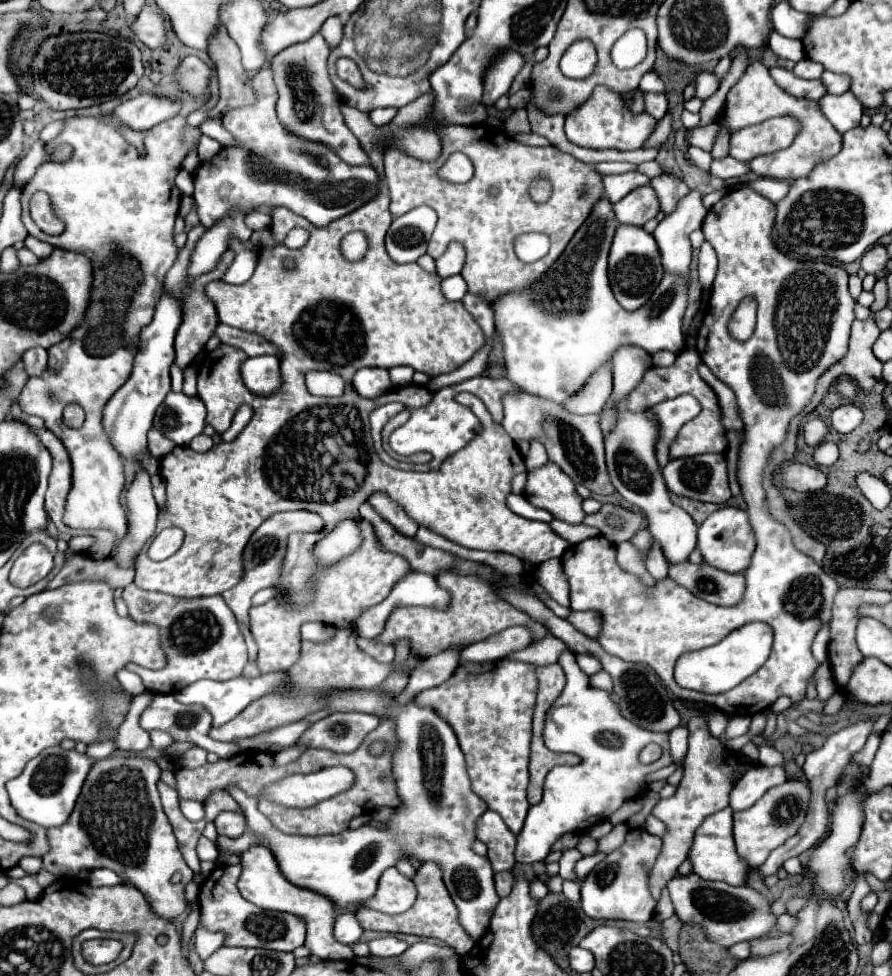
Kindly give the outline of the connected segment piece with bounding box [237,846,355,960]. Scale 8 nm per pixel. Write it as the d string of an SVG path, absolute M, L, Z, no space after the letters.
M253 846L247 852L243 852L241 866L243 866L243 872L237 884L241 896L259 908L287 912L297 918L303 918L307 924L305 948L311 950L311 956L317 956L319 960L353 960L355 958L351 946L345 946L333 938L333 906L329 906L329 902L325 902L325 898L321 898L319 894L313 894L309 890L301 890L289 884L281 876L273 854L269 854L265 846Z

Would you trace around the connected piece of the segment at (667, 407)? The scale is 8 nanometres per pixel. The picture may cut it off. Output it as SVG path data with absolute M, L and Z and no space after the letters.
M689 394L675 400L665 400L651 408L651 414L657 416L659 422L659 440L655 446L655 454L661 468L665 468L665 464L669 462L669 444L677 436L679 428L691 418L695 418L699 410L699 402Z

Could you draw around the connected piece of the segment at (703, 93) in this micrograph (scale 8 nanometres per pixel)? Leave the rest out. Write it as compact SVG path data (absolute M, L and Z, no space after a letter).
M701 72L701 74L697 76L697 80L695 80L695 88L697 88L695 96L707 100L707 98L713 96L713 94L717 92L717 88L719 88L719 78L717 78L717 74L715 74L715 72Z

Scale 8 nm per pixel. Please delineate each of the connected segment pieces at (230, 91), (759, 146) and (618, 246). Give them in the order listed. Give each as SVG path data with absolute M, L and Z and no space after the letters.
M219 24L215 34L209 38L207 54L215 64L219 80L219 102L207 119L221 119L227 110L249 104L253 100L253 92L245 86L247 76L243 76L245 70L241 66L241 54L223 24Z
M773 118L757 126L735 130L729 140L729 156L749 162L761 154L783 150L793 142L797 130L799 124L795 118Z
M621 224L615 232L611 254L609 254L609 282L617 302L629 312L639 310L651 298L661 278L663 278L661 252L655 238L649 232L645 232L641 226Z

